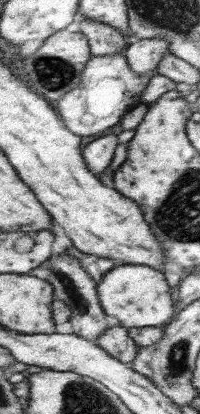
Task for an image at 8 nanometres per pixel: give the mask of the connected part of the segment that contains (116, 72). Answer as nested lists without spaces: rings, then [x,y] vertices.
[[[125,54],[115,56],[91,56],[81,78],[81,84],[67,92],[56,102],[56,109],[63,117],[63,122],[70,127],[73,133],[79,136],[101,134],[113,124],[119,124],[127,110],[119,110],[119,98],[123,94],[123,108],[131,108],[137,104],[137,98],[145,92],[153,76],[159,74],[159,68],[147,73],[139,74],[133,71]]]

